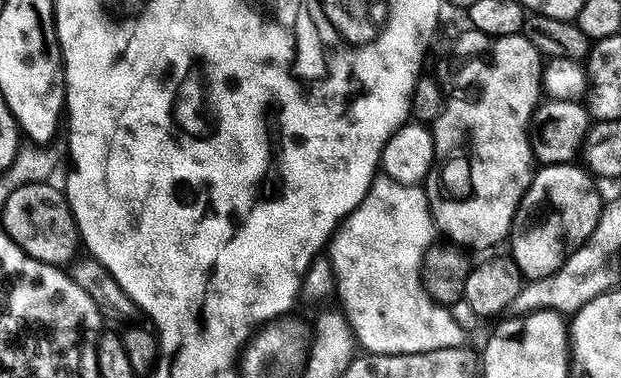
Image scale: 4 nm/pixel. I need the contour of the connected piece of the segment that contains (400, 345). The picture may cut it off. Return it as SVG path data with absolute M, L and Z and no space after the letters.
M387 177L375 178L370 184L370 192L364 197L364 201L360 201L360 205L346 219L342 220L342 224L338 226L337 231L332 236L332 246L328 251L330 264L334 269L334 282L336 284L337 298L342 298L341 308L347 319L350 320L357 338L360 340L363 348L369 349L371 354L375 355L408 355L412 353L432 353L438 349L448 349L449 347L461 347L467 341L466 331L460 324L454 320L454 315L449 306L441 303L435 303L426 292L426 287L422 284L422 258L426 255L427 249L433 247L436 242L436 228L434 225L434 216L430 213L431 200L426 199L426 195L422 192L421 186L412 184L401 184L400 181L392 180Z

